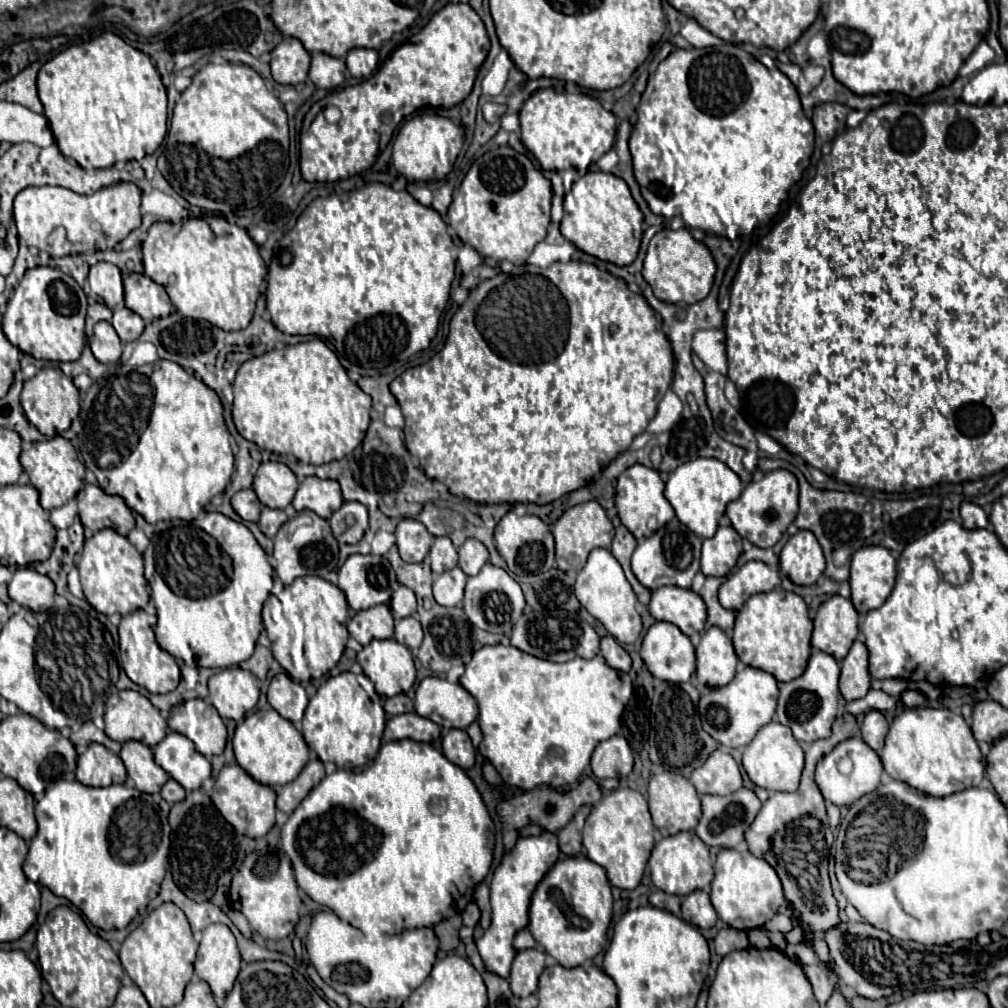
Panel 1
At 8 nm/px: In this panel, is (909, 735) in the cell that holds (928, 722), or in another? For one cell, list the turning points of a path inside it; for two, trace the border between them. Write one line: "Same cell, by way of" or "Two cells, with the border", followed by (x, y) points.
Same cell, by way of (903, 732)

